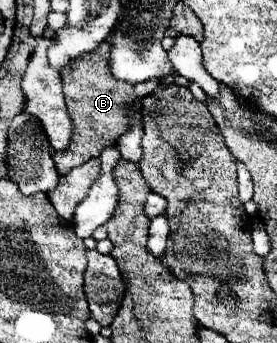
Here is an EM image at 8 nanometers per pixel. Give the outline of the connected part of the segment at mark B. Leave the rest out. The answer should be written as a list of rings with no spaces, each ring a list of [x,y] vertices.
[[[104,41],[96,51],[80,55],[80,59],[74,59],[74,69],[62,73],[62,83],[64,83],[64,99],[68,113],[74,121],[74,135],[72,143],[68,145],[66,151],[56,151],[54,153],[54,163],[58,167],[58,173],[64,175],[72,167],[84,165],[86,161],[100,157],[100,151],[116,145],[120,135],[124,135],[130,129],[130,105],[136,99],[142,99],[150,95],[160,81],[150,79],[140,85],[128,85],[112,79],[110,67],[108,67],[108,49],[110,45]]]

